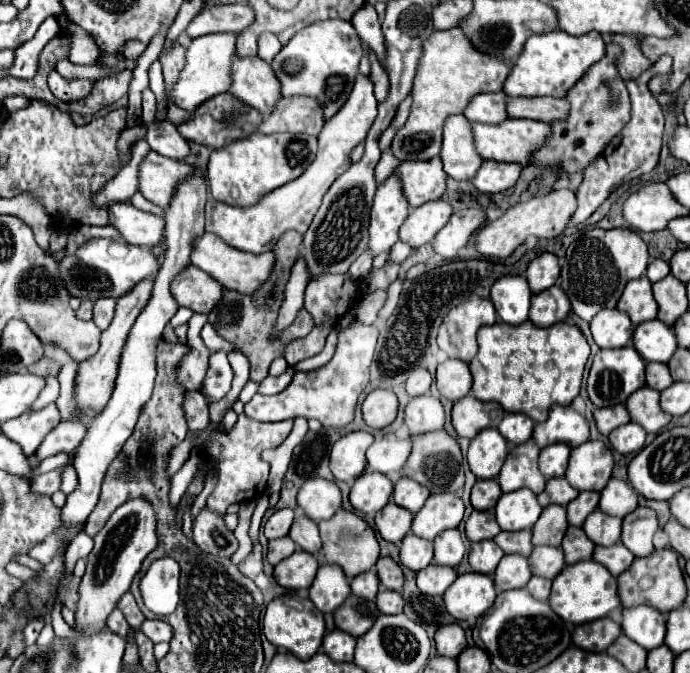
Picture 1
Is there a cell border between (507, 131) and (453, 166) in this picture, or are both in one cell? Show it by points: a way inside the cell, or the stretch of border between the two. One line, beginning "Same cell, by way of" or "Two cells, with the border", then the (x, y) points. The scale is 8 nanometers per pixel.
Two cells, with the border (471, 123), (476, 150), (479, 152), (479, 155), (485, 159)

